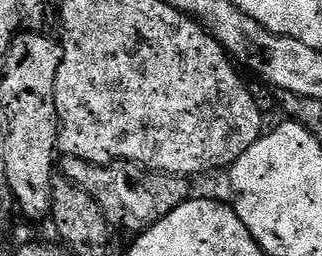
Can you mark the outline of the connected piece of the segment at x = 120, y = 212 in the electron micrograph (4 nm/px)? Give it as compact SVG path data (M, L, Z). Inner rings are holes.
M63 156L61 174L80 192L89 194L89 198L93 198L97 206L101 206L107 216L108 225L116 229L124 228L130 234L152 228L157 222L161 222L161 218L173 214L173 210L177 210L177 206L181 206L189 198L188 181L184 177L144 170L138 164L94 164L85 162L85 158Z

